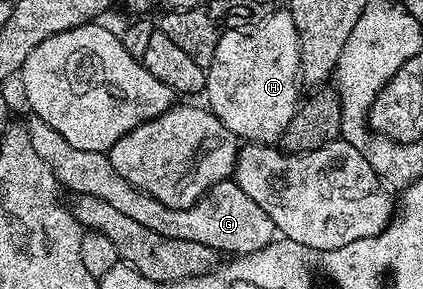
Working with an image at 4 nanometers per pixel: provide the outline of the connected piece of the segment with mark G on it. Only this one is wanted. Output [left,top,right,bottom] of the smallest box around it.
[29,118,276,257]

